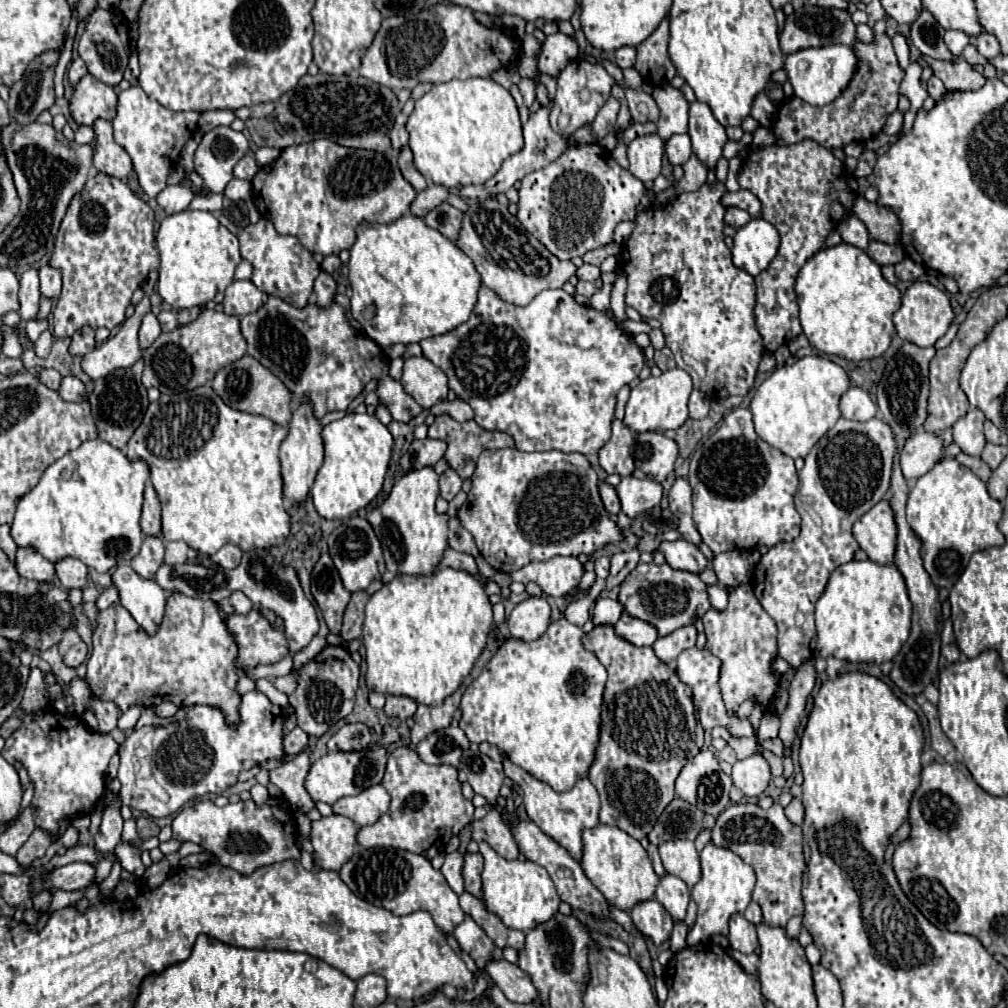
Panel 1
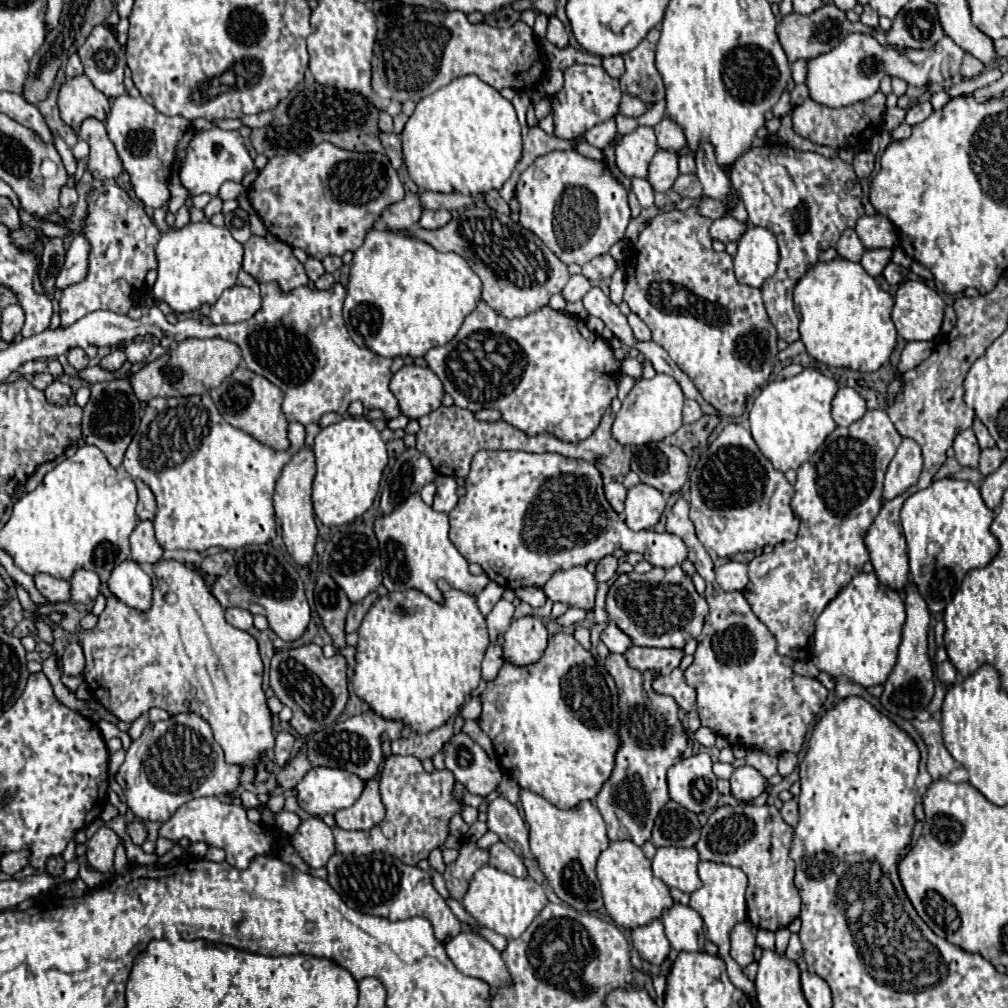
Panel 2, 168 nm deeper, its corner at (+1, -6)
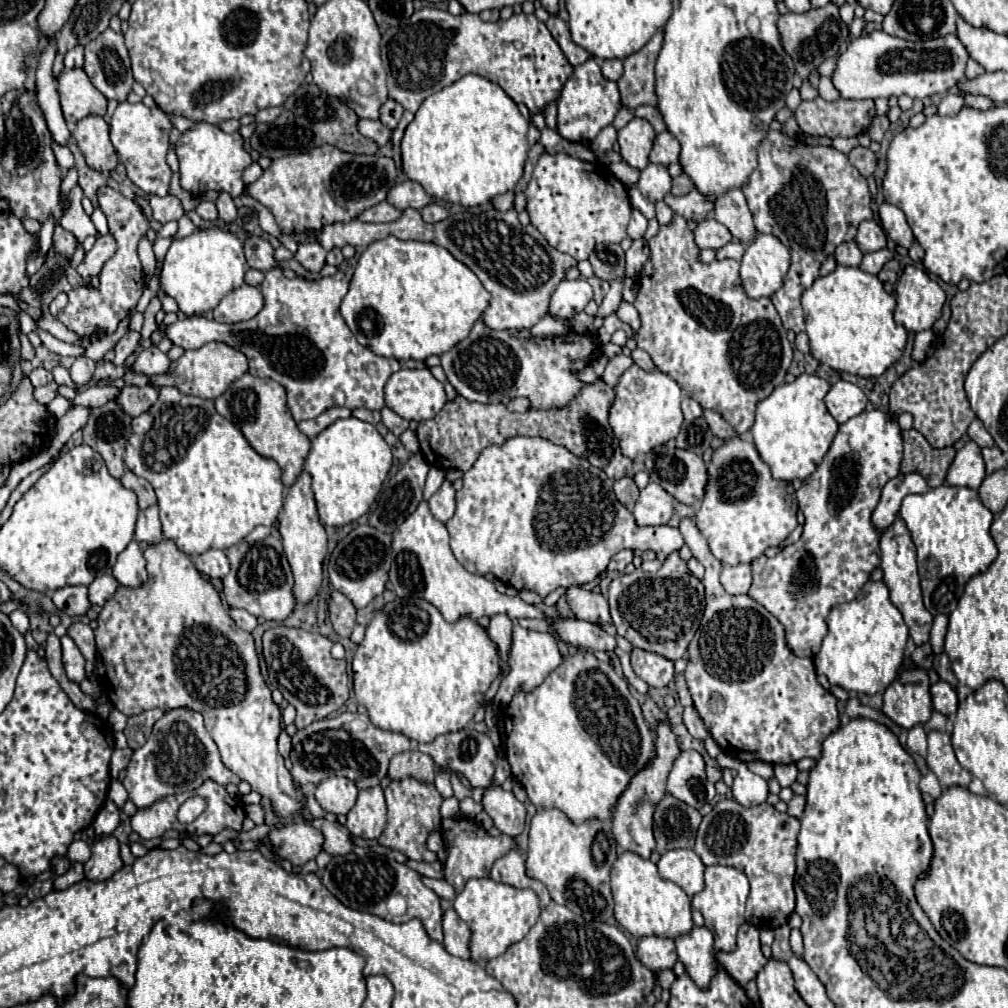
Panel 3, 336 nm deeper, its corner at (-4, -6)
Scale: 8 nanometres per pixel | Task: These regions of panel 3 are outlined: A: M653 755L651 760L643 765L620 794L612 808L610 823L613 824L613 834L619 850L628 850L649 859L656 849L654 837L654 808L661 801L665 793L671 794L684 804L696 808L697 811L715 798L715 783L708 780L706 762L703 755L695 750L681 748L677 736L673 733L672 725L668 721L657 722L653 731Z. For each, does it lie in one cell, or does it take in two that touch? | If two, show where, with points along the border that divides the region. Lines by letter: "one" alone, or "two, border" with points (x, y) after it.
A: two, border (682, 749), (668, 772), (665, 782), (666, 792)

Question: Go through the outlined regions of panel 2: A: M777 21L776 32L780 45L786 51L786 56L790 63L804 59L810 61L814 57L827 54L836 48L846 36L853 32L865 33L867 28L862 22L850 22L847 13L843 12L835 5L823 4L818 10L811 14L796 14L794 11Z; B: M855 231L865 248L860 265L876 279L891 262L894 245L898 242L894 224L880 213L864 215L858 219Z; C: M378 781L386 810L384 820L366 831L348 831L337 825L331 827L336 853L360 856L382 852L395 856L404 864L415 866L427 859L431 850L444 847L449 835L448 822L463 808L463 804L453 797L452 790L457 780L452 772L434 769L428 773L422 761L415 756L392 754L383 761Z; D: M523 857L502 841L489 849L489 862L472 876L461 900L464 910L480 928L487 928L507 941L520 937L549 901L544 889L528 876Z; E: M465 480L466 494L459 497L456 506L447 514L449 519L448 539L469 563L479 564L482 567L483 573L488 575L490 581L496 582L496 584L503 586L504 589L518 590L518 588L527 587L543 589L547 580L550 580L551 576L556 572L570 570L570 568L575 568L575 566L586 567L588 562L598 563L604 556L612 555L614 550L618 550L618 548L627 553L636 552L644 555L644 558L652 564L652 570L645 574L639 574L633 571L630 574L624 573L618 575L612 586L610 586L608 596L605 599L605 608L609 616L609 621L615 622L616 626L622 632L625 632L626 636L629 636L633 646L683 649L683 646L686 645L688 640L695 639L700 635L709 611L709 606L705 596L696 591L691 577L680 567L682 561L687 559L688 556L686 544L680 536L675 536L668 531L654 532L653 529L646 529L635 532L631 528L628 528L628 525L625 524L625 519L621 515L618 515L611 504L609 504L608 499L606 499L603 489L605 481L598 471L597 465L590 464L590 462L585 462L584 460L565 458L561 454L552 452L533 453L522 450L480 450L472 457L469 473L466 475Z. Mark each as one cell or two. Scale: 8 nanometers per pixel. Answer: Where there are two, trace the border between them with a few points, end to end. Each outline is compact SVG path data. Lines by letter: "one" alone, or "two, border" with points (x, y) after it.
A: one
B: two, border (865, 249), (883, 247), (892, 249)
C: one
D: two, border (487, 863), (516, 877), (528, 877)
E: two, border (679, 565), (665, 567), (652, 567)

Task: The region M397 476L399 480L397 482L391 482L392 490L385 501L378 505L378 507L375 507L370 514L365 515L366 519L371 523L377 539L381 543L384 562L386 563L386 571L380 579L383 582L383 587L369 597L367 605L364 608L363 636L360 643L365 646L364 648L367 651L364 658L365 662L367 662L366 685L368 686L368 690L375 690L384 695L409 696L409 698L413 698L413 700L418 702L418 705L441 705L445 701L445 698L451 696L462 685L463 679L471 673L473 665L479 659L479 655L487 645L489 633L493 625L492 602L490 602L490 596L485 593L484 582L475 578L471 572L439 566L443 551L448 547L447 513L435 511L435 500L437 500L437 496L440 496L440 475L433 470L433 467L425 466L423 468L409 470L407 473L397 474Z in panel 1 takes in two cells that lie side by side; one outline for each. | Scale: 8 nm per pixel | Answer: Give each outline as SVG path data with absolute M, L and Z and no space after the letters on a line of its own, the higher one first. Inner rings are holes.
M433 467L412 469L407 473L397 474L399 480L391 482L392 490L382 504L375 507L370 514L365 515L371 523L373 531L381 543L383 549L386 571L381 576L381 582L386 584L393 580L397 574L407 575L431 575L440 565L443 551L448 547L448 516L446 512L436 512L437 496L440 496L439 477Z
M440 566L431 575L397 574L391 582L383 584L380 590L377 590L375 594L369 597L364 608L363 636L360 643L365 646L364 648L367 651L364 659L367 662L366 685L368 690L375 690L384 695L409 696L409 698L413 698L413 700L418 702L418 705L441 705L445 698L451 696L462 685L463 679L471 673L473 665L487 645L489 633L493 625L493 612L491 610L492 602L490 602L490 596L485 593L484 586L484 582L475 578L471 572Z

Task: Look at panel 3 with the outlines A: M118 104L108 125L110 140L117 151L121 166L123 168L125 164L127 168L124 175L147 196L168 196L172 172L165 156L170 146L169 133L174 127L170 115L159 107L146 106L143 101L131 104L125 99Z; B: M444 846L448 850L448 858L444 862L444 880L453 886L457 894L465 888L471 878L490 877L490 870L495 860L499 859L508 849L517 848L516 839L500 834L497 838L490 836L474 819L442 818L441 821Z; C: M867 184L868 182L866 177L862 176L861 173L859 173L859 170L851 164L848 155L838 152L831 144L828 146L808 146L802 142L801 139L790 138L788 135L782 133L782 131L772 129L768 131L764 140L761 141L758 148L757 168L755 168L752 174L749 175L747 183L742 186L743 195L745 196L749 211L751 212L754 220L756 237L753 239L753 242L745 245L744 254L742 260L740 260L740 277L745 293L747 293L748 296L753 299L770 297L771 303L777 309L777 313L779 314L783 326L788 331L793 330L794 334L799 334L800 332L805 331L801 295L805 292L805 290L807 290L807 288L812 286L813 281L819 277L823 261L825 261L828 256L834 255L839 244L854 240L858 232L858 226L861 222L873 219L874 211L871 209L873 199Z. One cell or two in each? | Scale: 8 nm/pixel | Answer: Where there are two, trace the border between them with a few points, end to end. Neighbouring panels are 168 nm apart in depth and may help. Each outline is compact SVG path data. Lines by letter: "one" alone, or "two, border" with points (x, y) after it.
A: one
B: one
C: two, border (756, 233), (772, 233), (789, 251), (788, 269), (780, 286), (769, 296)

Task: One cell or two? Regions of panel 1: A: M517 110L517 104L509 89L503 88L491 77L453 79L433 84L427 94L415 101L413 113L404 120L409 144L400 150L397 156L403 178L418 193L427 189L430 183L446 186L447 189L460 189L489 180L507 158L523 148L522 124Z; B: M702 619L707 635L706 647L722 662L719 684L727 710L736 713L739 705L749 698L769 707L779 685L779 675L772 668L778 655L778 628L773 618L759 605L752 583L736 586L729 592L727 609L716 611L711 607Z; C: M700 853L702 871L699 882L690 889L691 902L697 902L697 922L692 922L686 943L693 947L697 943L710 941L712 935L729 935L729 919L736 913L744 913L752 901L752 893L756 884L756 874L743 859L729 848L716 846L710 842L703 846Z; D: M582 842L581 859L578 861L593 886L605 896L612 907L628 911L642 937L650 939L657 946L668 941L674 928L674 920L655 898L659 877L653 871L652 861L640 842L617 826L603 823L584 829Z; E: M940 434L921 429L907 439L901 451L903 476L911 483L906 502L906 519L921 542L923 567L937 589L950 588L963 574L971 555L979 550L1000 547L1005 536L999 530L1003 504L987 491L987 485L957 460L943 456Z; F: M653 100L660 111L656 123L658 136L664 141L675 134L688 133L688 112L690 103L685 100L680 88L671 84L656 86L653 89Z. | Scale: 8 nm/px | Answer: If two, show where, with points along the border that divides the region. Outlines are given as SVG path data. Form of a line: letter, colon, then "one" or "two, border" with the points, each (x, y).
A: two, border (409, 147), (413, 165), (429, 183)
B: one
C: one
D: two, border (654, 897), (639, 901), (628, 911)
E: two, border (943, 456), (924, 474), (910, 482)
F: one

